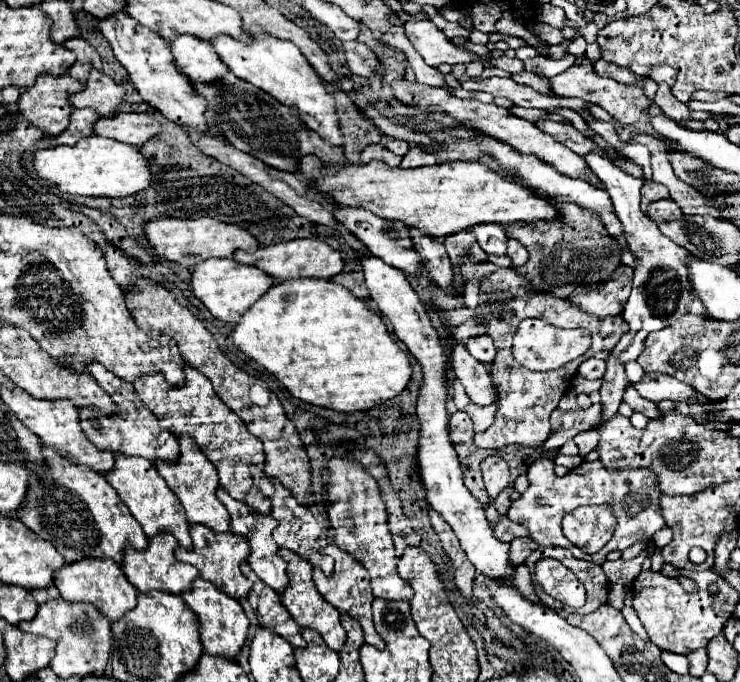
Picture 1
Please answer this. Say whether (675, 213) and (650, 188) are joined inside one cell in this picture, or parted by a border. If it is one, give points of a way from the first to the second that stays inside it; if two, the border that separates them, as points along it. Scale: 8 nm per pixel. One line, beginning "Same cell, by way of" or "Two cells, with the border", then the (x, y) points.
Two cells, with the border (647, 214), (647, 208), (648, 205), (650, 205), (650, 203), (653, 203), (654, 201), (660, 199), (670, 198)

